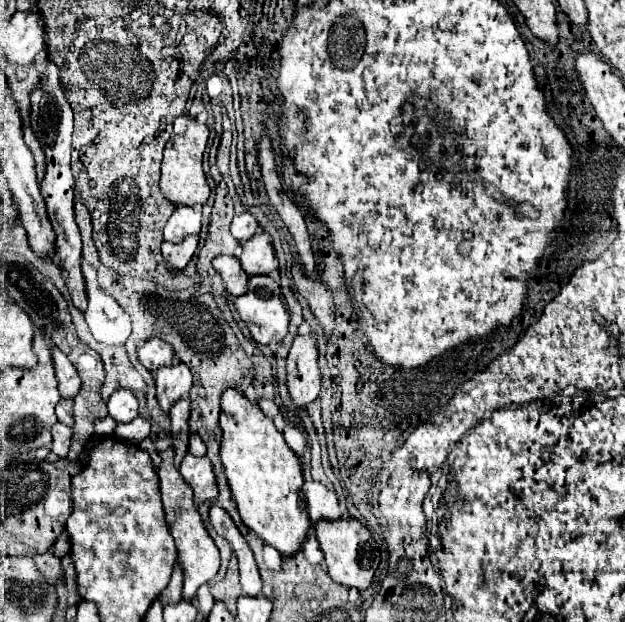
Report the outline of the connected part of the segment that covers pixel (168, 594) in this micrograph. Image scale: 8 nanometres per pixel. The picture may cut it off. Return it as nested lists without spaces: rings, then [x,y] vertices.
[[[175,562],[171,580],[159,598],[163,600],[163,604],[177,604],[177,600],[181,600],[181,590],[183,590],[183,570],[181,570],[181,564]]]

